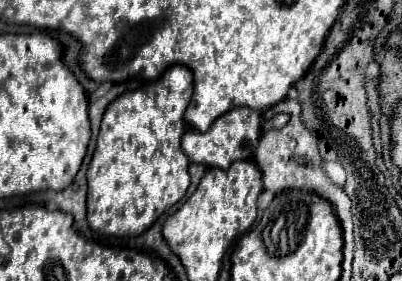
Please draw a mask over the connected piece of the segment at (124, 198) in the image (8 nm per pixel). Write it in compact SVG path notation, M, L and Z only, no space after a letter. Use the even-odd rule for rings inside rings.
M172 65L144 91L142 87L128 91L108 105L88 167L90 229L118 237L140 235L184 197L190 185L190 161L180 149L180 137L192 91L192 71L184 65Z

